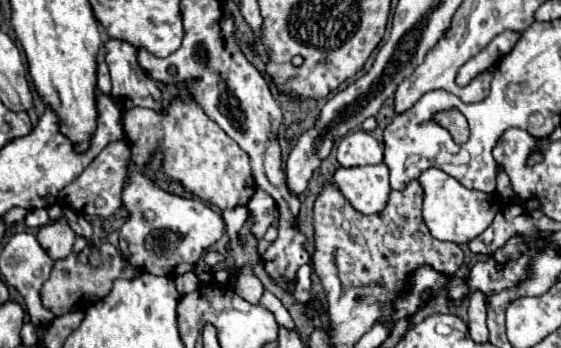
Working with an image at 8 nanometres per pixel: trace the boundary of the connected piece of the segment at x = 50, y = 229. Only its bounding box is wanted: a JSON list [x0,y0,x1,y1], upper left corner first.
[37,205,75,261]

